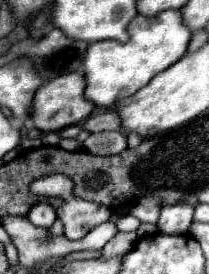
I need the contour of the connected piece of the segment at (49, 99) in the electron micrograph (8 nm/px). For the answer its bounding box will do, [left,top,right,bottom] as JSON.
[32,72,98,132]

